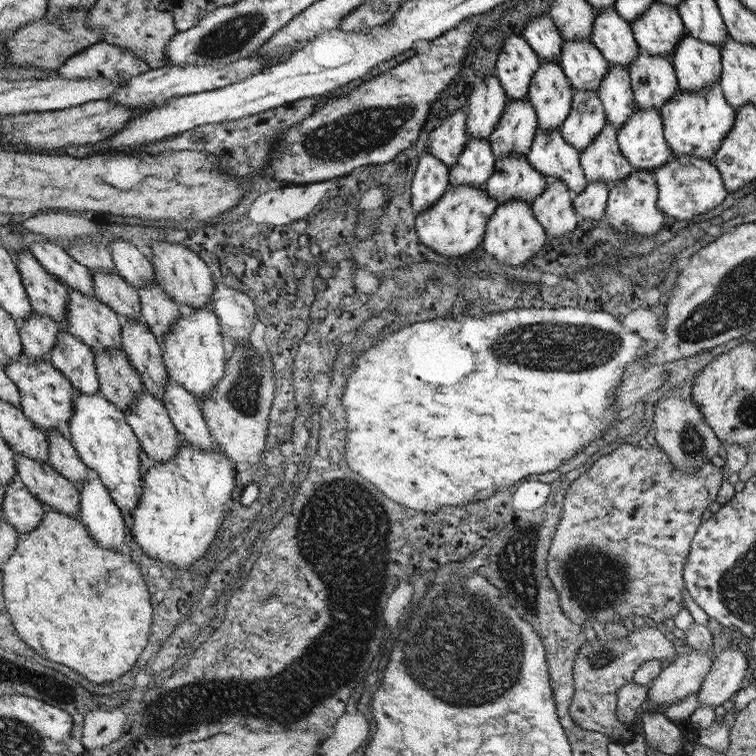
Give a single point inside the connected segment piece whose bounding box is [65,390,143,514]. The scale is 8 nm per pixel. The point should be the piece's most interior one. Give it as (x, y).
(106, 444)

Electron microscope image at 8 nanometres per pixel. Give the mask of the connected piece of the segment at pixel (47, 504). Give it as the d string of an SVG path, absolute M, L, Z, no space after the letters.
M15 454L17 478L23 486L43 504L43 508L53 508L71 518L79 518L81 492L75 484L71 484L63 474L55 472L49 464L35 462L27 456Z

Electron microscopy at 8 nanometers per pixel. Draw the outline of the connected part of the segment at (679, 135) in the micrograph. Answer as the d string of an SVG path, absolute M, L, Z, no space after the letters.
M713 82L697 92L681 92L677 90L675 96L659 108L663 118L663 134L671 148L673 156L695 156L695 158L713 158L723 140L729 136L731 128L735 126L737 112L727 104L721 84Z

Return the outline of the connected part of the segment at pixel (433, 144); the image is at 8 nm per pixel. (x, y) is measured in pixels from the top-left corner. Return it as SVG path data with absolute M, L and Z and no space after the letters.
M457 106L455 114L447 116L447 120L439 128L431 128L427 134L427 152L441 160L447 168L459 162L463 148L467 146L467 112L465 106Z

